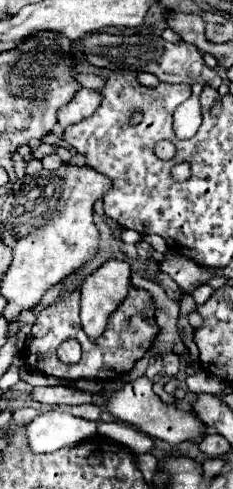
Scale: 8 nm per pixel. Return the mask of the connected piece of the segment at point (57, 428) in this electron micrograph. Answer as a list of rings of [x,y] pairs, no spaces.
[[[44,412],[28,424],[28,440],[32,452],[46,454],[64,448],[66,444],[80,444],[94,436],[98,424],[66,412]]]

